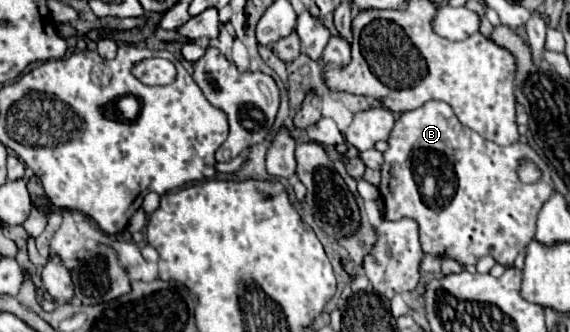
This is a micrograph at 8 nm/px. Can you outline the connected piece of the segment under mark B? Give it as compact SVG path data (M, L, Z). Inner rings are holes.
M426 102L424 106L404 112L388 138L388 150L384 152L382 164L382 182L378 186L380 196L386 204L386 220L402 220L412 218L418 224L420 246L426 254L452 258L466 264L476 264L480 256L492 256L502 266L512 266L518 252L526 248L526 244L536 234L536 216L542 204L554 192L554 184L550 178L550 168L546 160L532 150L526 142L514 142L510 146L498 146L490 140L484 140L474 130L460 124L456 114L446 102ZM522 158L532 158L542 168L542 180L536 184L522 184L516 176L518 162ZM426 178L434 178L436 190L434 194L424 192Z

